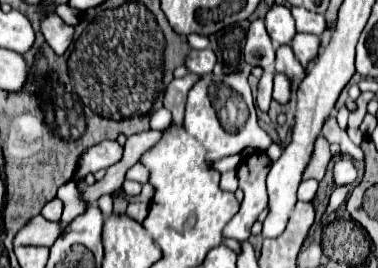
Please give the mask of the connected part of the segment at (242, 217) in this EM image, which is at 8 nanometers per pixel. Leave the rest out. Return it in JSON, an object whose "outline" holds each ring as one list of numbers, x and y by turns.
{"outline":[[264,150,252,152,250,156,242,158,236,176,238,176,238,188,244,192,244,200,236,216,226,224,224,238,248,240,252,224,258,220,260,212,268,204,266,176,270,166,272,166,272,158]]}

